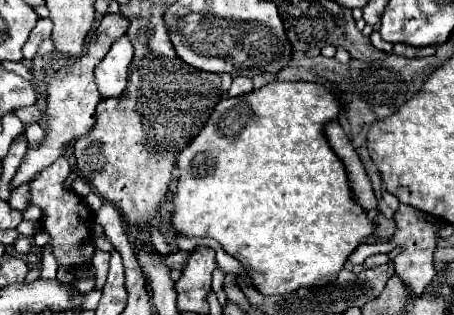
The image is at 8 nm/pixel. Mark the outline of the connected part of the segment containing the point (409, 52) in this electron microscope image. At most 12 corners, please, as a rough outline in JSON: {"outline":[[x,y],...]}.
{"outline":[[397,43],[393,53],[401,57],[425,57],[435,47],[411,47]]}

